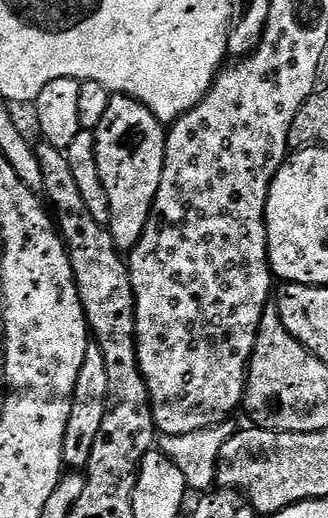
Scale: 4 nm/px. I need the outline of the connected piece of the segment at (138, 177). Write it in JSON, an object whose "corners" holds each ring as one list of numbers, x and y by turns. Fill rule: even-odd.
{"corners":[[119,93,113,94,110,109,106,109,102,121,95,129,96,160,98,174,102,176,102,185,106,185,106,197,110,197,110,221,106,225,114,237,114,245,122,253,130,253,138,245,142,233,152,216,152,206,158,193,158,185,162,181,162,165,164,164,165,124,159,123,137,99]]}

